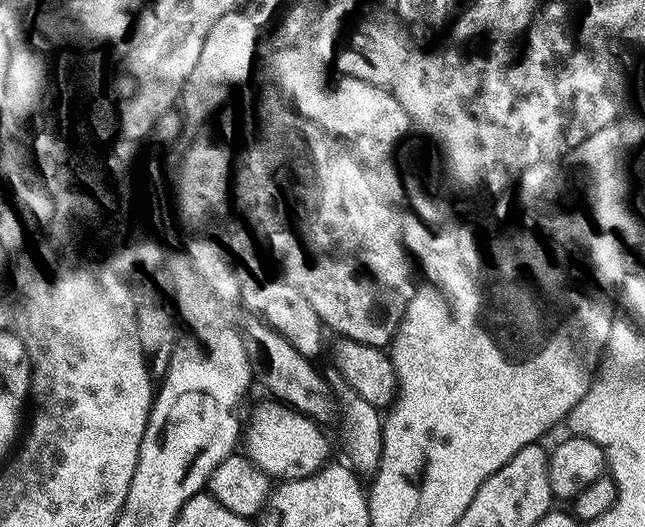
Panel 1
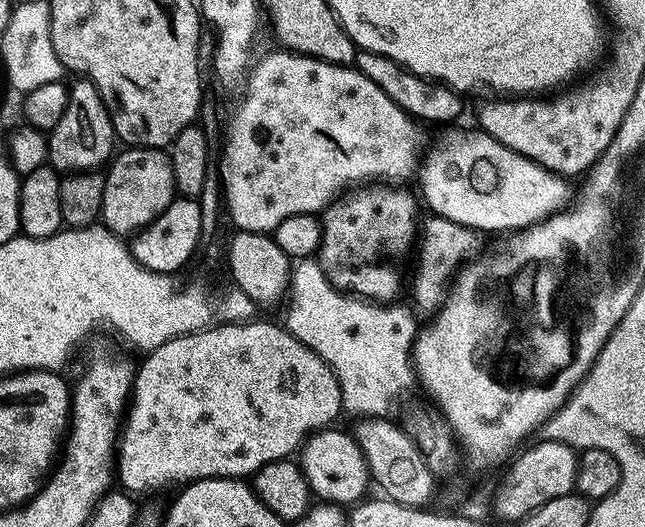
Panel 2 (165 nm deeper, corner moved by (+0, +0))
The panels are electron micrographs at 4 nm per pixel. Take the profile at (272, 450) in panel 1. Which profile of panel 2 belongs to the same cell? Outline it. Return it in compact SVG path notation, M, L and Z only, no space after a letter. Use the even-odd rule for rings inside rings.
M336 426L312 433L299 449L298 463L308 480L311 495L321 501L337 506L352 506L365 499L364 491L368 484L370 488L368 463L358 442L347 431L339 432Z

